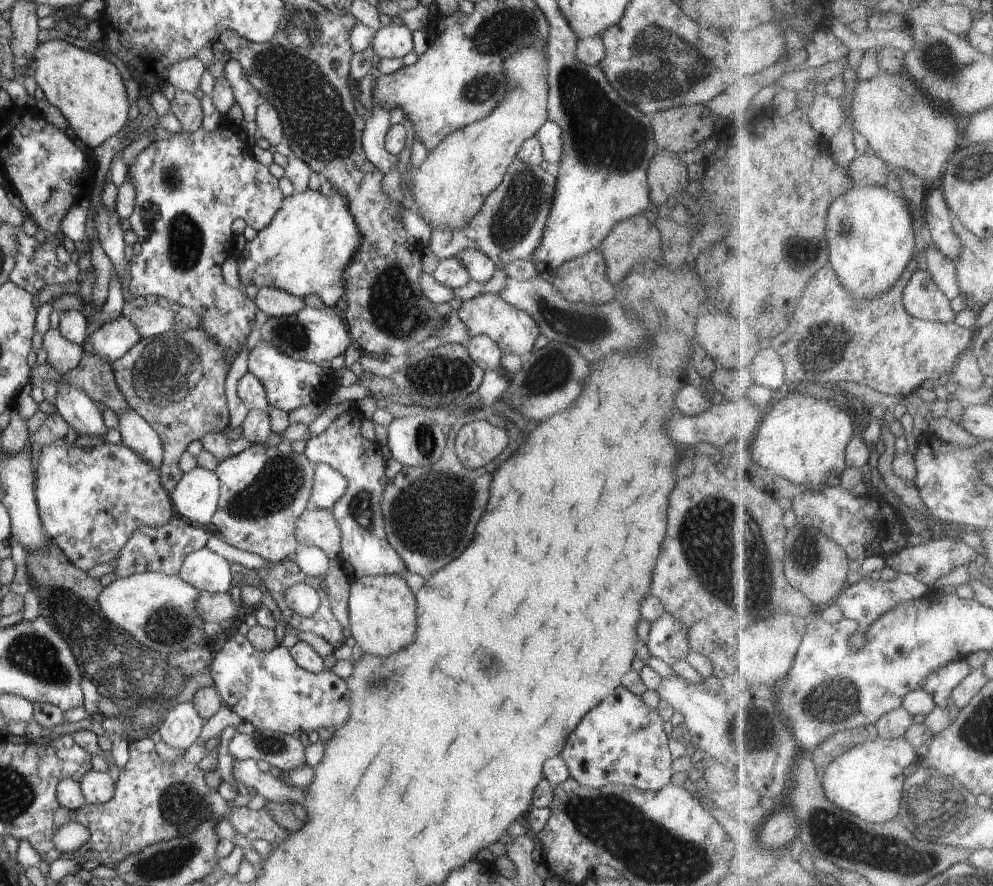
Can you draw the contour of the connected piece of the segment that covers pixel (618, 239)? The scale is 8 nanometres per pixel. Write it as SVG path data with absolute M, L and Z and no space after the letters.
M644 212L625 218L613 224L608 236L604 237L599 248L605 260L607 277L618 287L619 282L635 267L636 263L646 259L663 260L661 249L661 234L654 224L650 223Z

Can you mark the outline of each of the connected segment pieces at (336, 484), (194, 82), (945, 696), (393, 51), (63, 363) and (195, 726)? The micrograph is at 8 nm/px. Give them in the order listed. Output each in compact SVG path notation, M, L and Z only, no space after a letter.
M319 463L315 466L311 501L320 509L328 509L340 500L347 491L347 478L333 469L329 464Z
M197 57L183 58L170 67L167 82L176 90L200 96L200 79L206 69Z
M967 659L955 661L933 673L927 680L925 689L936 698L938 707L948 709L956 687L959 687L974 671Z
M391 20L382 23L372 39L372 48L376 58L403 58L414 48L413 34L404 24Z
M52 327L43 335L42 346L48 354L47 364L62 374L76 368L84 353L82 346L66 340L58 329Z
M176 703L158 727L158 734L168 746L188 750L198 740L204 724L192 703Z

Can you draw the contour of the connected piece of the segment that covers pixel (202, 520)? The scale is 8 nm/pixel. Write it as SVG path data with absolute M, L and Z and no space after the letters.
M194 467L186 471L170 491L175 514L192 524L210 527L219 501L219 478L214 471Z

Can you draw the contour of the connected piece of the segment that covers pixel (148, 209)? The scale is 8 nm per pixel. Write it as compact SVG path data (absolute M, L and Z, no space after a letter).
M225 122L222 128L218 128L218 130L212 132L205 132L201 127L191 133L182 130L182 134L175 133L170 140L166 141L157 141L156 138L154 138L148 147L135 156L132 166L128 168L130 170L131 181L136 189L136 196L135 209L127 219L130 230L134 231L139 238L138 242L141 248L140 253L134 255L131 260L129 260L130 294L134 297L145 297L148 296L148 294L164 296L166 300L169 300L170 304L176 303L181 307L193 310L200 317L200 324L196 329L204 331L214 343L222 347L221 351L225 359L230 363L233 362L234 358L238 355L240 350L242 350L244 341L248 338L250 332L254 330L254 326L256 325L254 317L258 310L256 303L250 300L246 293L242 293L239 289L227 285L224 283L224 278L222 277L221 266L227 258L233 256L232 254L235 250L233 247L235 236L231 229L232 223L236 219L242 219L245 220L248 226L254 228L254 230L262 230L268 226L268 223L272 220L272 217L276 214L276 211L280 208L282 201L285 199L278 187L278 179L268 171L267 166L262 165L254 159L252 148L241 141L238 130L239 126L230 128Z

